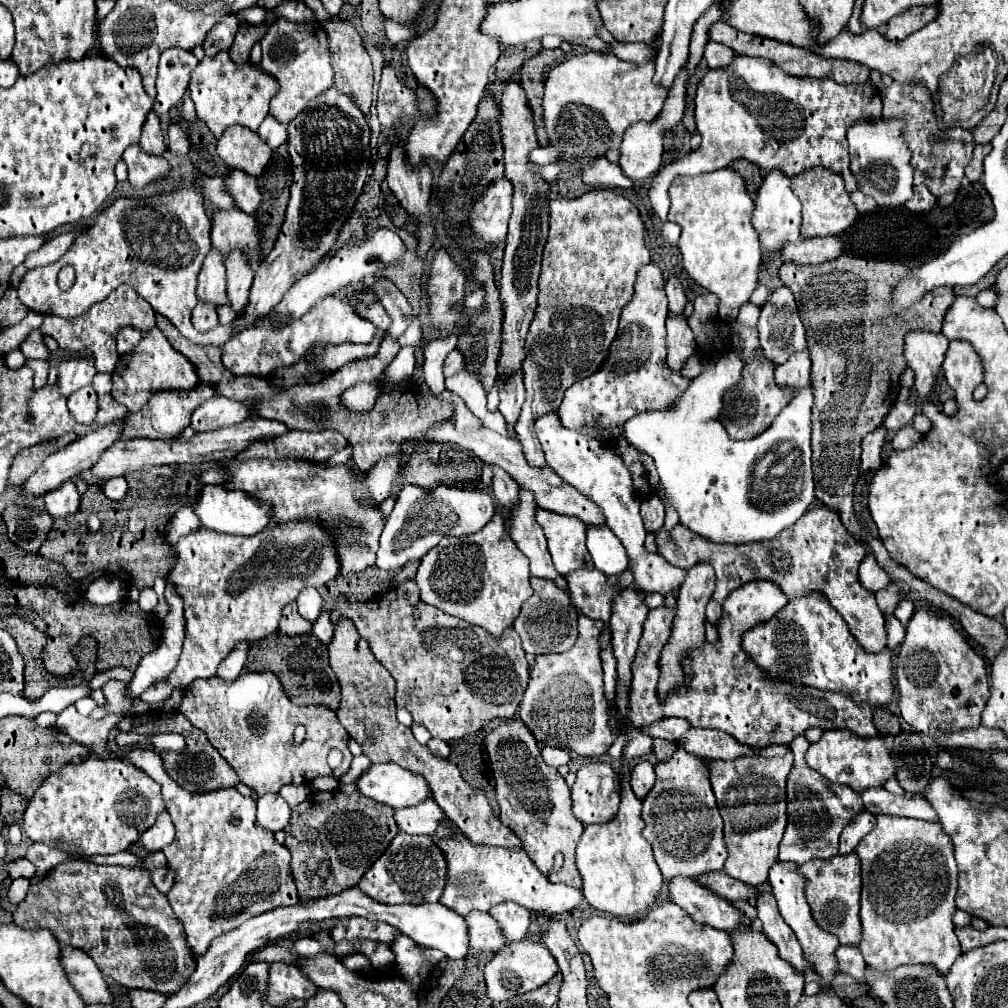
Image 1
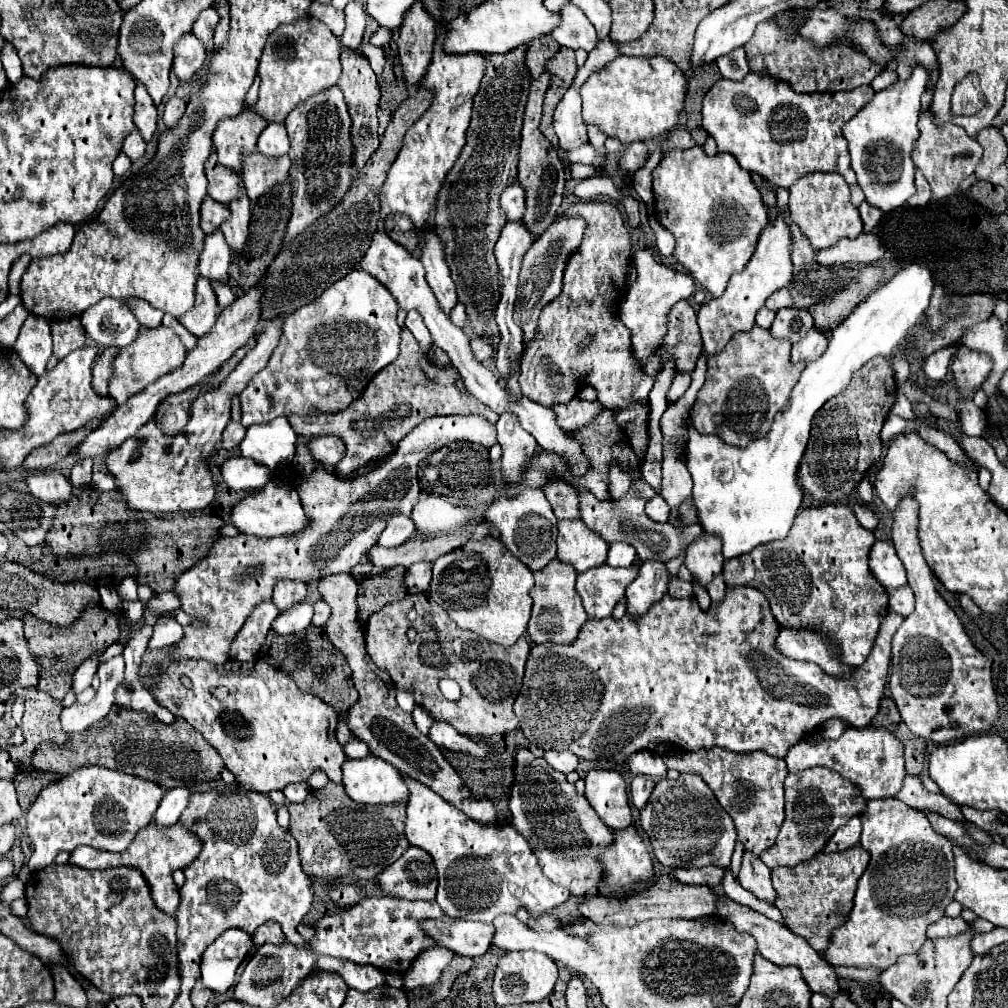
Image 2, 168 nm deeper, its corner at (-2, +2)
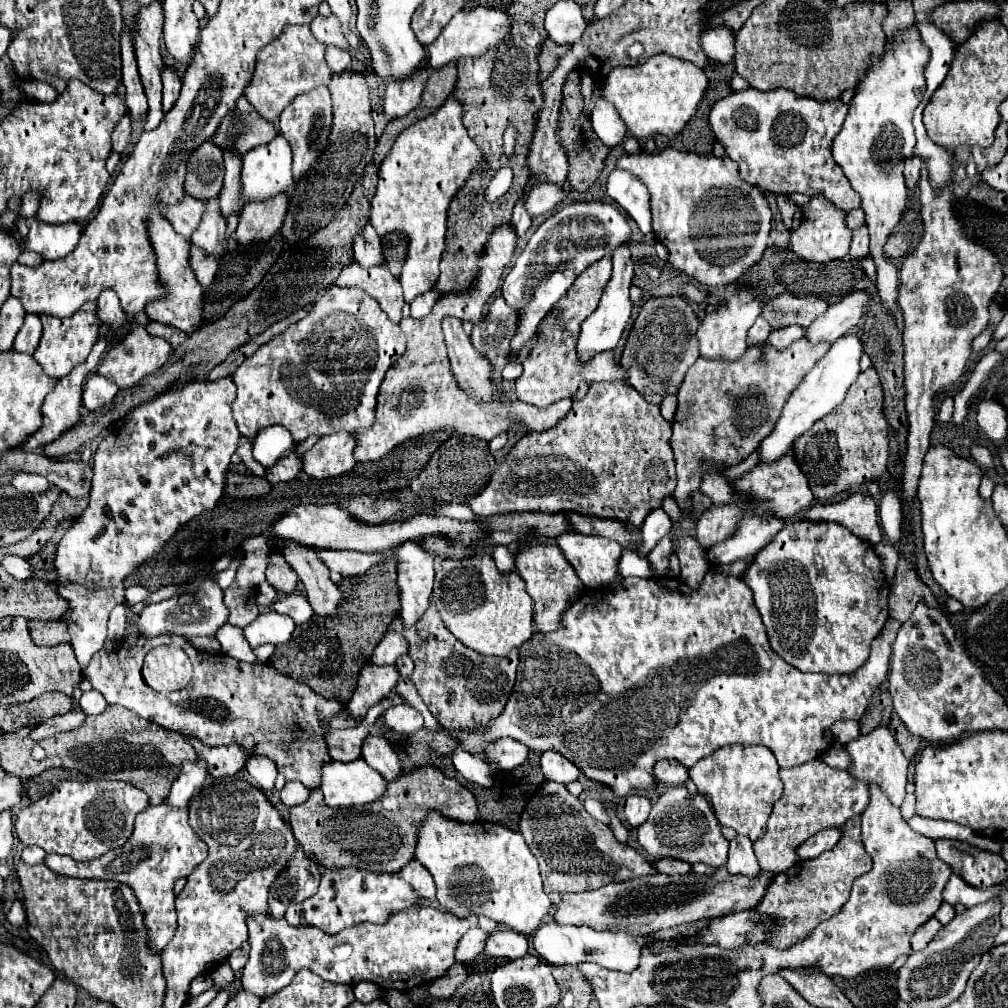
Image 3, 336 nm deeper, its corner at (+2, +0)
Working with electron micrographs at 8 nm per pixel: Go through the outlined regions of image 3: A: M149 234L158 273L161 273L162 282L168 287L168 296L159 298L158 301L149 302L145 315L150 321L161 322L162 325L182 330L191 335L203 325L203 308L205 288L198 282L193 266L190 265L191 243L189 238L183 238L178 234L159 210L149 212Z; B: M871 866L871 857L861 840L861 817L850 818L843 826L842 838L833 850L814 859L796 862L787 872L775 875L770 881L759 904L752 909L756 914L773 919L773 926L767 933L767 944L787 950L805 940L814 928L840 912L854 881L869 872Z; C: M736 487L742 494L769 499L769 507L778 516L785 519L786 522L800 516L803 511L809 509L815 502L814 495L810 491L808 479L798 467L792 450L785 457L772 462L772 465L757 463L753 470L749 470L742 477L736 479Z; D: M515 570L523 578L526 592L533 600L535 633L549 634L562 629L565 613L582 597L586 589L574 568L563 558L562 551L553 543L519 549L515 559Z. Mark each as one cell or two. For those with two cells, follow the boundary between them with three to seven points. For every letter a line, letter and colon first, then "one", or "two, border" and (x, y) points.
A: one
B: one
C: one
D: one

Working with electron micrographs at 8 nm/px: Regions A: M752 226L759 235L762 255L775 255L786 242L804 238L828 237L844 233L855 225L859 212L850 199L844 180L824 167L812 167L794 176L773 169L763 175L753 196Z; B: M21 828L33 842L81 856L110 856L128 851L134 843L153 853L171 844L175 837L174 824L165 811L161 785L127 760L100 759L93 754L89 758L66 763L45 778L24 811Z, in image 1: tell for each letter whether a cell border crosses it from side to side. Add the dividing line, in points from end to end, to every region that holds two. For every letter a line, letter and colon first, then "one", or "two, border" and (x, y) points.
A: two, border (791, 177), (791, 189), (800, 203), (800, 233), (803, 236)
B: two, border (164, 810), (155, 822), (139, 836), (137, 843)

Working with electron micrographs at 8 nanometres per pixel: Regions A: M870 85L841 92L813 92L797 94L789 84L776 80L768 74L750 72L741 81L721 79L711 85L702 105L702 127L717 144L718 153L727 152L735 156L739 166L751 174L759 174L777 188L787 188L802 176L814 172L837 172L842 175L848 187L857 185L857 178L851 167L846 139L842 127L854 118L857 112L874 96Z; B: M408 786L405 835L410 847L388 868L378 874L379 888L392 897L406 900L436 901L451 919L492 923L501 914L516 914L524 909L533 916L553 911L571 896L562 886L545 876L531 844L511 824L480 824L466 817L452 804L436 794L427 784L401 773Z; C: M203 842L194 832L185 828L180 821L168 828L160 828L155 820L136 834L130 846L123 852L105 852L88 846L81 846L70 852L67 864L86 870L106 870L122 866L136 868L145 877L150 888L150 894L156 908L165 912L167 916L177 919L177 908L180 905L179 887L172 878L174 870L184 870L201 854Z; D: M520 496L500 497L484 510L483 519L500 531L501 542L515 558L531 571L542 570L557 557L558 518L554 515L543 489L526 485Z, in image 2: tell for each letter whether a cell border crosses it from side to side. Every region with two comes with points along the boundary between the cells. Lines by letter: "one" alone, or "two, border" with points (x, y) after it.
A: one
B: two, border (410, 845), (420, 847), (433, 861), (437, 879), (435, 900)
C: one
D: one

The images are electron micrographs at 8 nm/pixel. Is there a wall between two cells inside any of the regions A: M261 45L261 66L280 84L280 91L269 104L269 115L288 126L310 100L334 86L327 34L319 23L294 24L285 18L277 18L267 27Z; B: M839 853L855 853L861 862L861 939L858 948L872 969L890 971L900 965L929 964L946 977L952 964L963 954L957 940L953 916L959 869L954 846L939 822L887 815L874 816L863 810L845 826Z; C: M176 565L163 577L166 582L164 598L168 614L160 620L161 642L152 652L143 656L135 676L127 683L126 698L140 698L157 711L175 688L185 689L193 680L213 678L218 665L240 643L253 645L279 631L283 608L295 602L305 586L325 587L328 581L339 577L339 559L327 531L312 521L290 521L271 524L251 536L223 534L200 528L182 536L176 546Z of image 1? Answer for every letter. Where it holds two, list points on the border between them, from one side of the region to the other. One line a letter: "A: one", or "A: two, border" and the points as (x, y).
A: one
B: two, border (876, 816), (875, 825), (859, 842), (853, 850), (854, 852)
C: two, border (171, 573), (175, 591), (183, 599), (181, 651), (175, 668), (140, 697)

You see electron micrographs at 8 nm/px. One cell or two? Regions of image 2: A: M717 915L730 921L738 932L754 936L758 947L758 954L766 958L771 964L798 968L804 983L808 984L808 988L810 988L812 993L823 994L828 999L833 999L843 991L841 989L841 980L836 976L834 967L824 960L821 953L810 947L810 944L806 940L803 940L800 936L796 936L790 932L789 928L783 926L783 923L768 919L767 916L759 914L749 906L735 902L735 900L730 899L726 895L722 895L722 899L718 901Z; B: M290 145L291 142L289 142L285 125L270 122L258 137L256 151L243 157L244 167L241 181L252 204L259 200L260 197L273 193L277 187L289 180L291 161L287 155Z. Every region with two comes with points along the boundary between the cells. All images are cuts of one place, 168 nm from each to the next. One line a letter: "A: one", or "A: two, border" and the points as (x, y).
A: one
B: two, border (256, 151), (271, 158), (286, 155)

